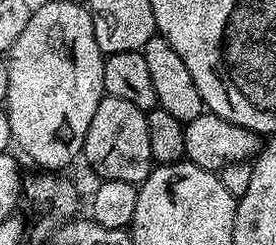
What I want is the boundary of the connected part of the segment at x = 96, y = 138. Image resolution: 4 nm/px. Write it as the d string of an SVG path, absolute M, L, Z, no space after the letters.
M103 95L100 106L96 106L96 114L92 114L92 122L84 138L82 156L102 180L143 184L155 167L152 146L148 146L146 113L124 98Z

